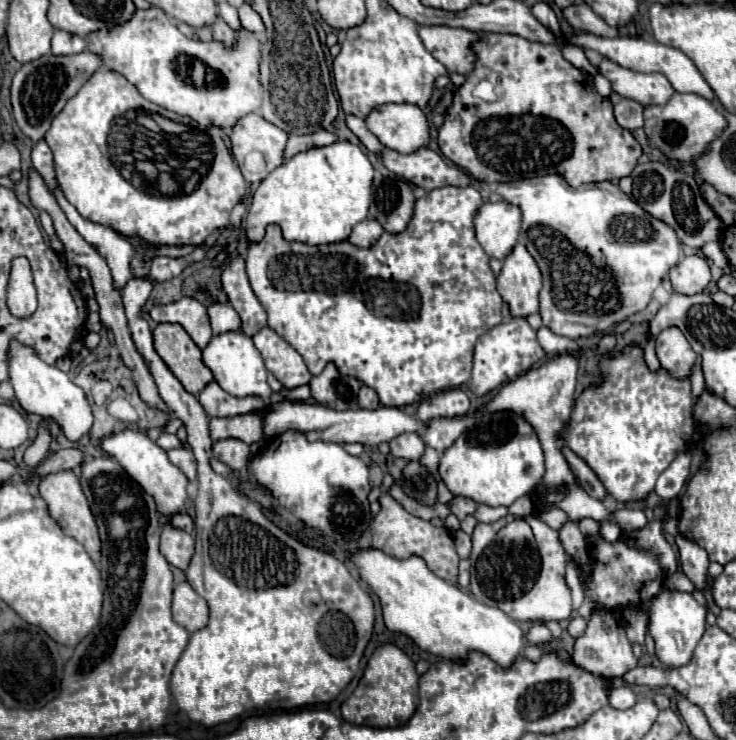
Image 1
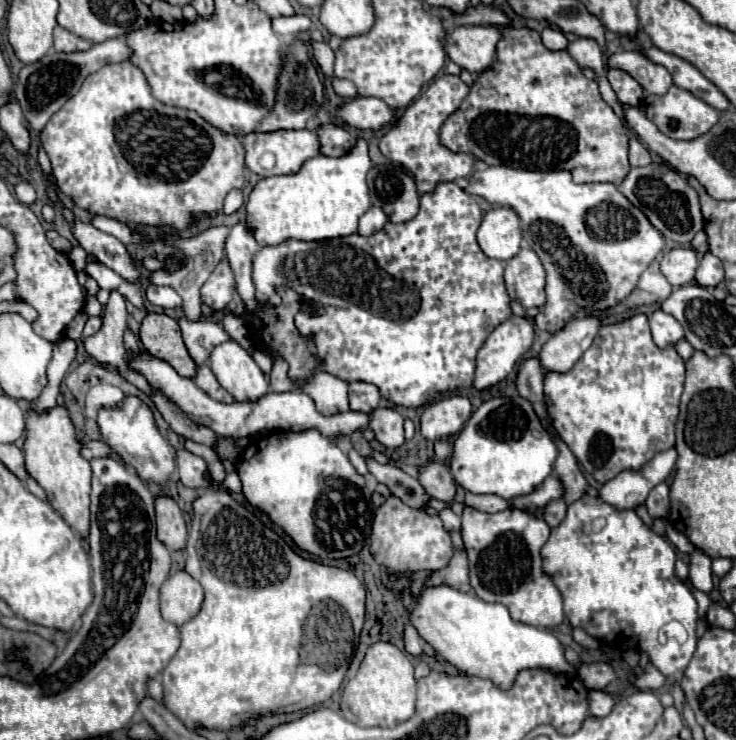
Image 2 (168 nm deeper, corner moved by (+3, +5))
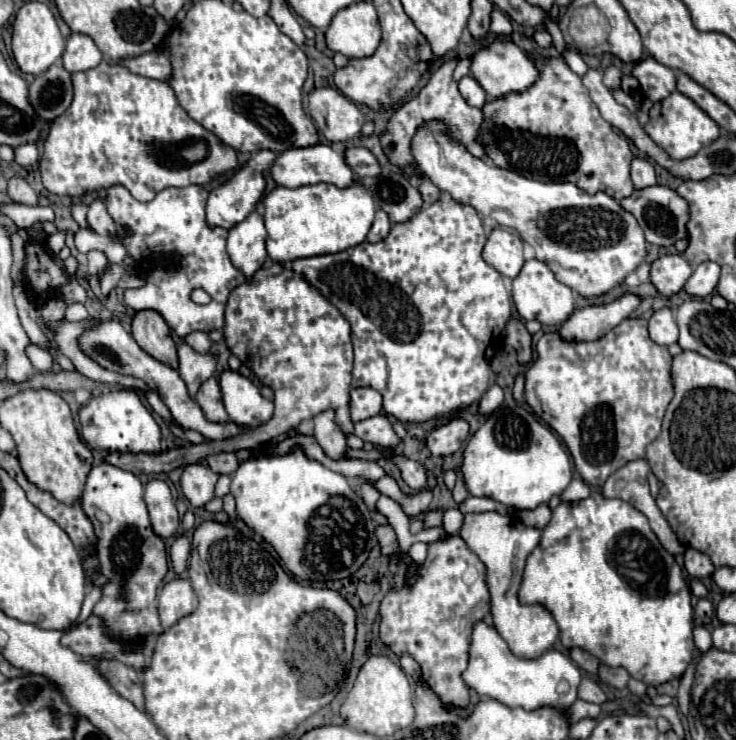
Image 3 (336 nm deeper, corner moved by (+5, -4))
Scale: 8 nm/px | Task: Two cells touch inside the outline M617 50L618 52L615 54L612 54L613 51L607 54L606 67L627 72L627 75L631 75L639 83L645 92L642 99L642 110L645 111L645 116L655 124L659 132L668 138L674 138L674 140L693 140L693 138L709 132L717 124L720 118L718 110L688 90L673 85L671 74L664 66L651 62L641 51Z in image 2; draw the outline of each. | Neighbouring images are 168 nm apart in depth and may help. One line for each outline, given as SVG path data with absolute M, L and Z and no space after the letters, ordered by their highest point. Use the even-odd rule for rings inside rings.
M623 51L612 54L609 52L606 57L606 67L627 72L639 83L645 93L651 95L664 95L673 85L670 72L660 64L648 60L641 51Z
M671 85L669 91L664 95L645 93L641 107L645 111L647 119L655 124L659 132L674 140L693 140L693 138L709 132L720 118L718 110L715 110L710 104L706 104L688 90L683 90L675 85Z

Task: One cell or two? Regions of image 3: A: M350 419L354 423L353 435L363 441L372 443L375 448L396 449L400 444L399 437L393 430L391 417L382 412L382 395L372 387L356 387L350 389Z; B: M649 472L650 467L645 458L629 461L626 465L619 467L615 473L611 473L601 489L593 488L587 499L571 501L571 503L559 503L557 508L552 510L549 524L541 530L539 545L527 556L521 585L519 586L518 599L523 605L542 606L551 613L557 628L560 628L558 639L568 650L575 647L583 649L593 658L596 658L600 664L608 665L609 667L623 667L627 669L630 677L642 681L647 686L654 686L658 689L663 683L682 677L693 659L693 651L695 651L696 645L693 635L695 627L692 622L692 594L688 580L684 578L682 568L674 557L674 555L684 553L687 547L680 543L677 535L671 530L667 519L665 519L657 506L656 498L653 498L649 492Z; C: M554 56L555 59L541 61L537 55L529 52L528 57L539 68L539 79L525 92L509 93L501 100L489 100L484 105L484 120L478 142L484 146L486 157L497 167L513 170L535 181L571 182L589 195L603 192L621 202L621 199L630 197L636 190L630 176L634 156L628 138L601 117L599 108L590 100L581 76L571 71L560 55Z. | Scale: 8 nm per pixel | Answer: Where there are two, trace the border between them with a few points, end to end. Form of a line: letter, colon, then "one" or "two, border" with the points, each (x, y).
A: two, border (382, 412), (368, 417), (354, 423)
B: two, border (601, 489), (606, 497), (621, 498), (635, 506), (647, 518), (660, 543), (673, 555)
C: one

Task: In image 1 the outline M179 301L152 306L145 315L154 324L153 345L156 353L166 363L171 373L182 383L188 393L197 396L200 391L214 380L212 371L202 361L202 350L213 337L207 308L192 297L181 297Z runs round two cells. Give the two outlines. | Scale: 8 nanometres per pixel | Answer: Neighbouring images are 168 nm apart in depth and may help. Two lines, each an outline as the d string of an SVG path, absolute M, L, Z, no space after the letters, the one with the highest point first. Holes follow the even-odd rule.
M181 297L179 301L152 306L145 315L150 323L176 323L182 325L192 341L204 350L213 337L207 308L192 297Z
M159 323L152 327L156 353L188 393L197 396L214 380L212 371L202 361L202 350L182 325Z

